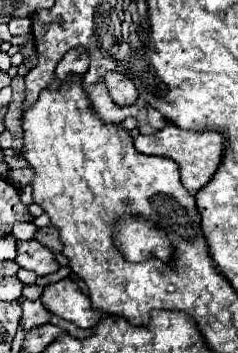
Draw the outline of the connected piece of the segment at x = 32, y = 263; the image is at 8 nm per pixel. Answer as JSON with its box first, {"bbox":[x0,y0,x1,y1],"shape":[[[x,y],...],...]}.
{"bbox":[17,240,59,276],"shape":[[[27,240],[27,242],[17,242],[17,264],[25,270],[35,272],[37,276],[47,276],[59,270],[59,264],[53,256],[53,252],[45,250],[37,240]]]}

